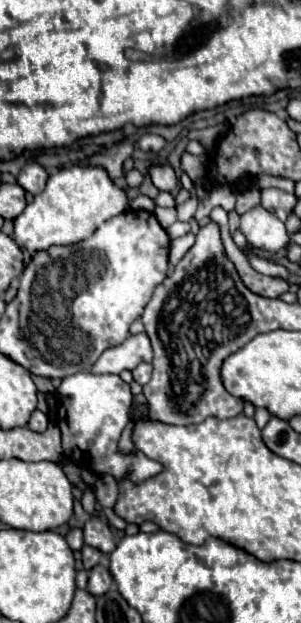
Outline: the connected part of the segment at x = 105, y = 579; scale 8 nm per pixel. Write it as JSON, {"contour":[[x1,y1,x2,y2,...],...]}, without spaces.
{"contour":[[96,565,88,577,88,591,92,595,104,595,110,587,112,587,112,575,110,575,108,567]]}

